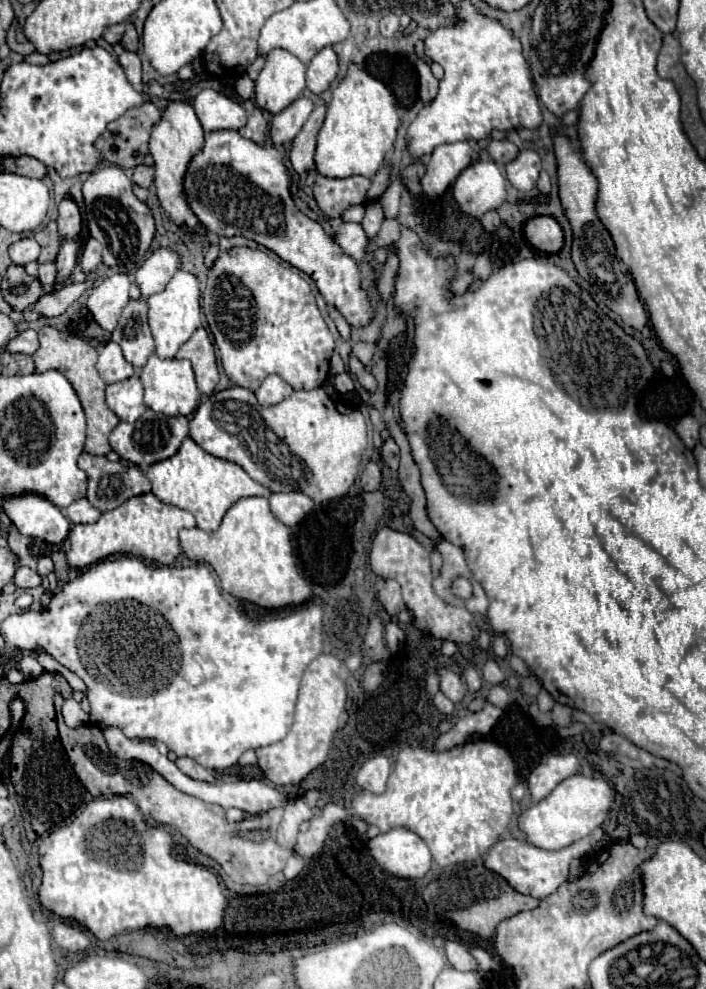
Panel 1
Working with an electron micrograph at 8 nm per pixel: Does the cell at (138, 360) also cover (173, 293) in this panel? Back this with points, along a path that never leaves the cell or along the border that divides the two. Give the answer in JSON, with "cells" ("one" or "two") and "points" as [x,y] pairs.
{"cells":"two","points":[[146,298],[148,307],[148,324],[151,333],[154,337],[154,354]]}

